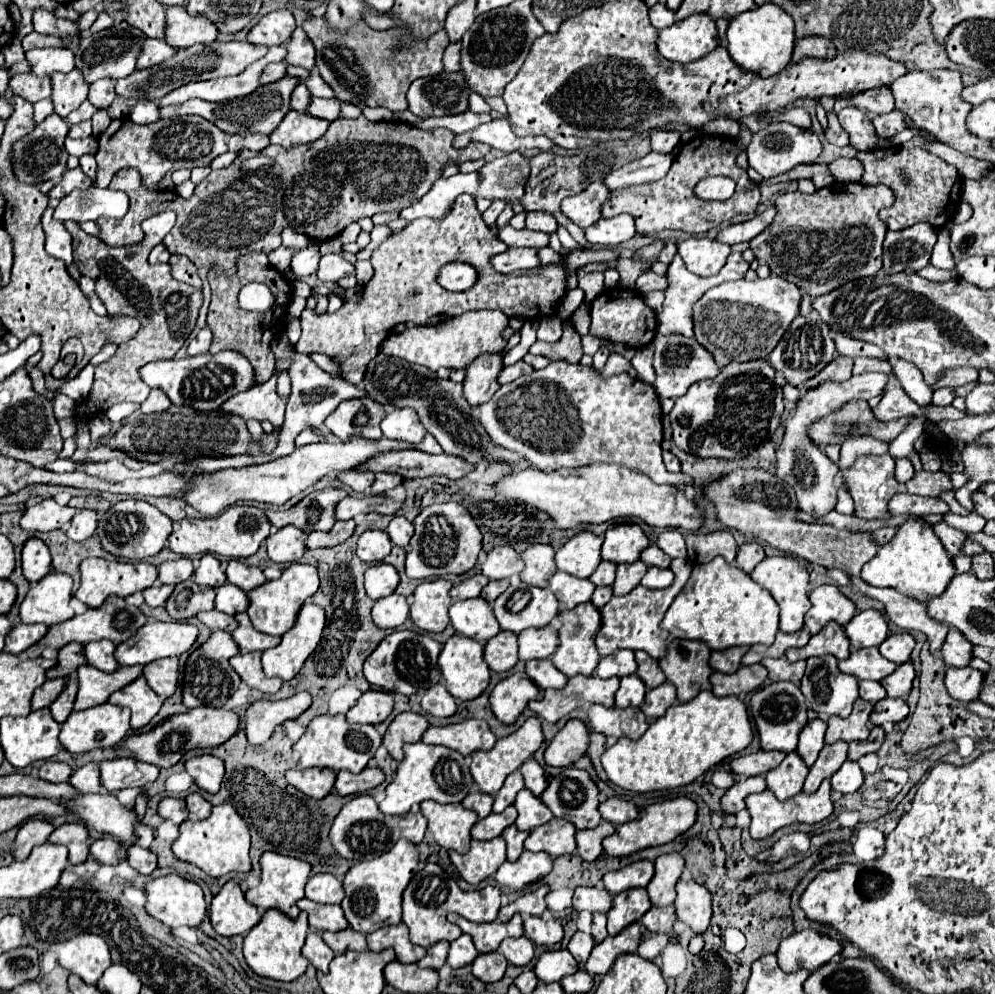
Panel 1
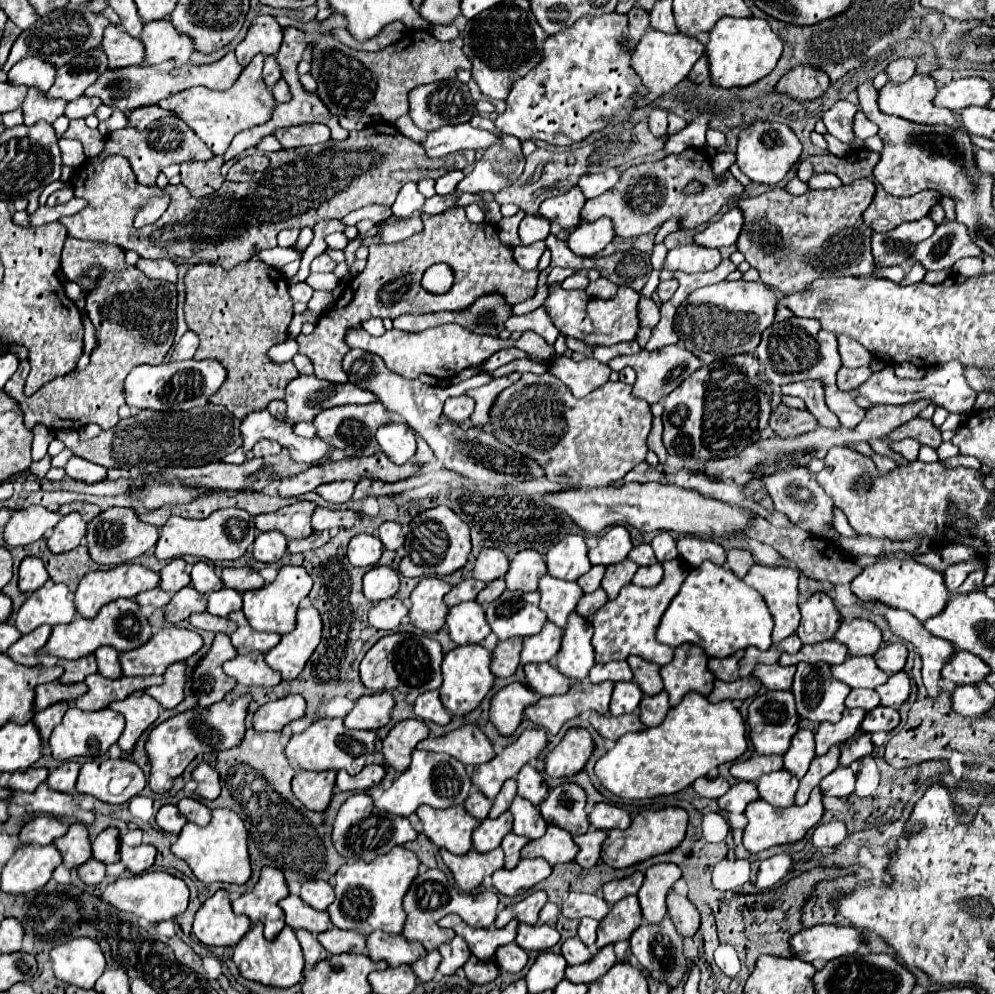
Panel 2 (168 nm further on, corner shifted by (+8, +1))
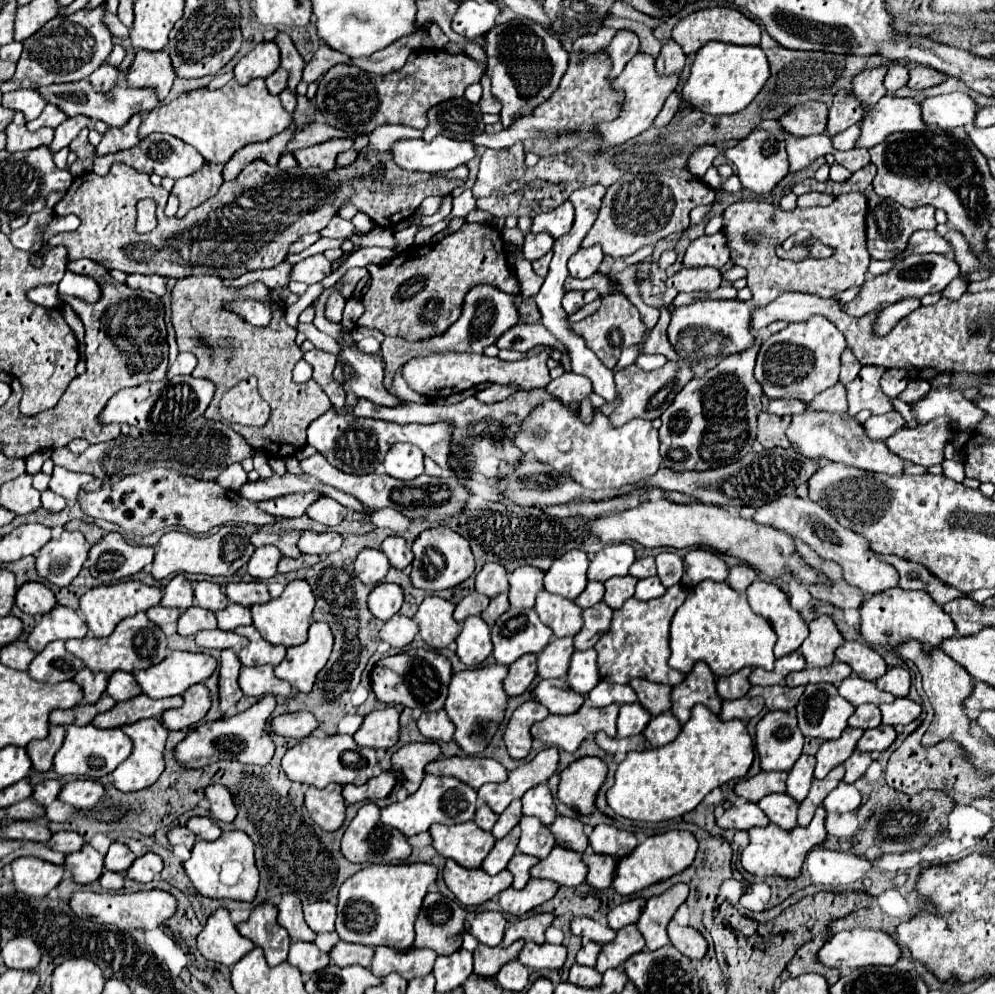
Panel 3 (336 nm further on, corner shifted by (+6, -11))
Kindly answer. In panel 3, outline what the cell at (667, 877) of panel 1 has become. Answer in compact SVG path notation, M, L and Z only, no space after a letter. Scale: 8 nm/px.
M678 883L664 895L652 897L646 903L646 909L638 921L638 931L642 933L648 951L656 951L670 943L666 935L666 925L674 917L676 909L686 901L686 897L688 897L688 885Z

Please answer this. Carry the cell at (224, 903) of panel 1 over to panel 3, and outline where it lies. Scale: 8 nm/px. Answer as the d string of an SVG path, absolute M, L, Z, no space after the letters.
M218 909L208 917L206 927L198 935L198 949L208 961L230 967L250 953L254 943L238 933L226 909Z

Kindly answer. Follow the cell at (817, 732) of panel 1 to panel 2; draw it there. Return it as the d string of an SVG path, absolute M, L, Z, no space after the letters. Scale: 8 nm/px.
M800 729L798 735L794 735L792 739L790 749L784 753L784 769L802 779L808 771L812 757L814 757L814 733L808 729Z

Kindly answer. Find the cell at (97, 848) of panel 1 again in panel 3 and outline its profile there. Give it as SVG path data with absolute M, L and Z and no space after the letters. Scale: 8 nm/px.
M114 841L106 853L104 865L108 871L126 871L134 863L134 859L136 859L136 855L124 843Z

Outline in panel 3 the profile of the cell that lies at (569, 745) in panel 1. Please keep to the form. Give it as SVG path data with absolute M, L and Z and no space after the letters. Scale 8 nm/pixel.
M582 757L560 773L558 799L578 809L582 815L590 815L596 809L596 795L606 779L608 767L598 757Z

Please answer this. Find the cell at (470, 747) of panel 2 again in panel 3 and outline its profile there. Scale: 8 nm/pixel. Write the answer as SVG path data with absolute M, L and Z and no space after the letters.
M450 757L438 759L426 767L430 775L450 775L458 781L470 785L472 789L480 789L484 783L504 783L508 779L508 771L490 757Z

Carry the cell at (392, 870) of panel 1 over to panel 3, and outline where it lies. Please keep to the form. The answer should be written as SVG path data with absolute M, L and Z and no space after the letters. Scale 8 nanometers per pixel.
M400 863L400 865L370 865L340 887L336 933L346 943L386 945L398 951L410 949L414 943L414 921L420 913L428 885L438 877L438 869L430 863Z

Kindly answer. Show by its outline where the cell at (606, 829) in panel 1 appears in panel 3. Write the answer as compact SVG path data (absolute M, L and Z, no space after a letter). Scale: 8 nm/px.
M584 855L582 857L584 863L588 865L588 877L586 881L602 891L602 889L608 889L612 885L612 877L614 877L614 867L616 867L616 861L610 857L610 855Z

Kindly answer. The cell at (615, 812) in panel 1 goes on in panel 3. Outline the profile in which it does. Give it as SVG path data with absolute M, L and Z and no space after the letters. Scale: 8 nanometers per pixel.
M598 825L590 835L590 845L594 853L612 855L612 857L626 857L638 845L636 837L630 831L616 829L612 825Z

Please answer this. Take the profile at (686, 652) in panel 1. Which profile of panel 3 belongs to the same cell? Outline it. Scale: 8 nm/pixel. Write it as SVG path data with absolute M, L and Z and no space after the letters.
M696 663L696 667L686 675L684 683L672 689L672 713L680 723L690 719L694 705L706 705L712 713L720 713L722 699L716 693L716 677L706 663Z

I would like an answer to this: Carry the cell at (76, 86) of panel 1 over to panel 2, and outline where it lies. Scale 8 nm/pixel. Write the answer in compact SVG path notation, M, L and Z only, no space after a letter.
M30 87L28 95L24 99L24 105L22 105L24 123L34 125L40 119L44 119L48 123L54 123L54 119L64 113L66 105L68 105L68 101L64 101L64 99L46 99L44 91L40 91L36 87Z

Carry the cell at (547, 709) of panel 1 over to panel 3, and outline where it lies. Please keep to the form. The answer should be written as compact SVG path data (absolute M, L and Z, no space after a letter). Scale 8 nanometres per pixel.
M584 703L576 715L548 715L532 727L532 737L544 741L546 745L574 753L588 735L598 731L604 731L608 737L616 737L618 709L618 705L594 709Z

